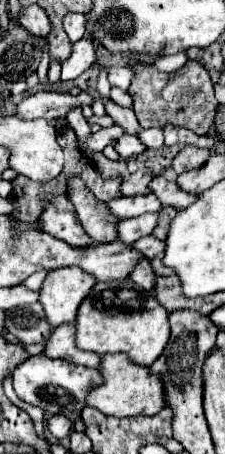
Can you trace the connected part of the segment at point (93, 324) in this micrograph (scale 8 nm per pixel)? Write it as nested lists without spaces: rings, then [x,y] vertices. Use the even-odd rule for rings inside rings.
[[[131,279],[97,283],[79,307],[77,315],[77,347],[99,353],[127,353],[135,363],[151,365],[165,349],[171,329],[169,313],[157,303],[155,295],[133,283]]]

